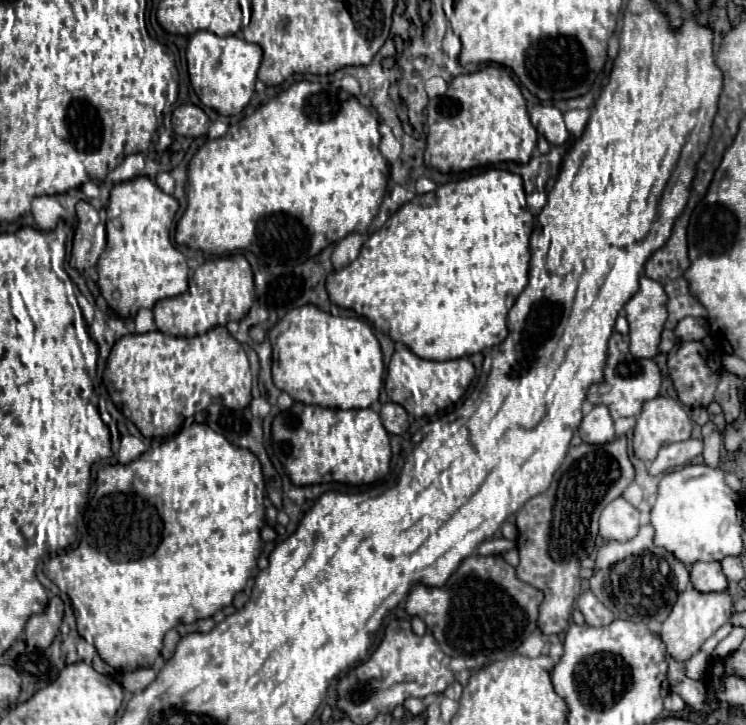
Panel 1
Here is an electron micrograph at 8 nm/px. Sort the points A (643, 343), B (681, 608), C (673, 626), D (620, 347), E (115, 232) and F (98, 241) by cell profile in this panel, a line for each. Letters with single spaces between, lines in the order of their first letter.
A
B C
D
E
F

